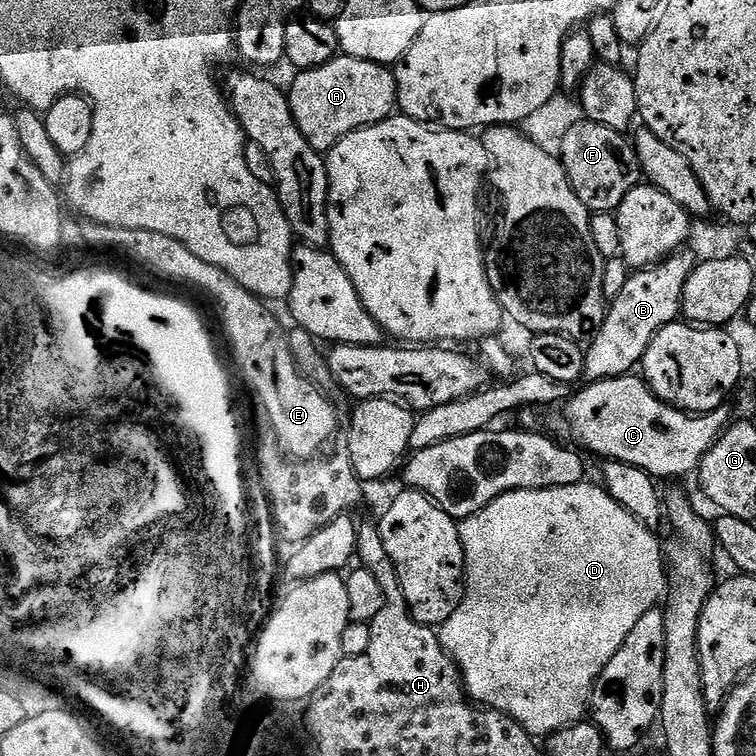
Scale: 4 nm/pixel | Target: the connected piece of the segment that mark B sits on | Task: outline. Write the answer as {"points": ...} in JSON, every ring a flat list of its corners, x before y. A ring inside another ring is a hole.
{"points":[[682,250,652,268,631,273,618,298,611,301,600,329,591,337,584,354,583,379,609,380,627,376,641,363,650,342,666,325,675,323,681,313,682,291,696,265,696,258]]}

